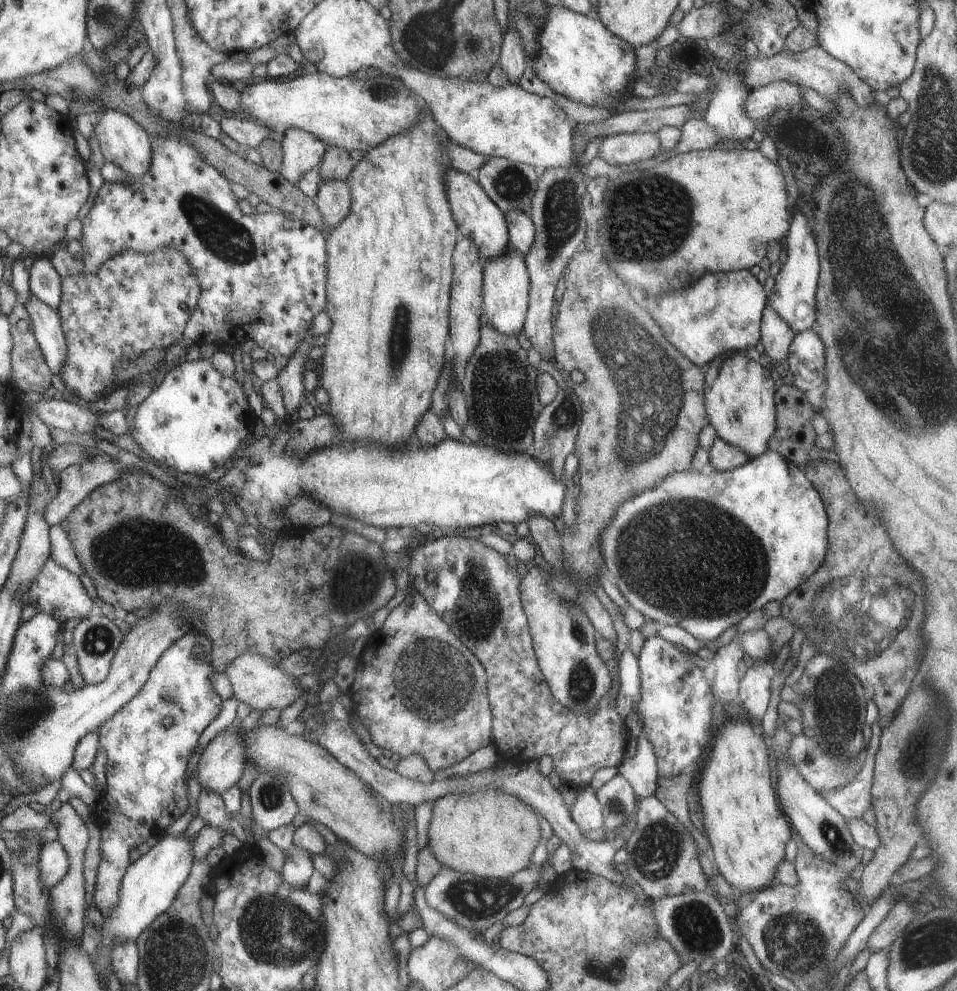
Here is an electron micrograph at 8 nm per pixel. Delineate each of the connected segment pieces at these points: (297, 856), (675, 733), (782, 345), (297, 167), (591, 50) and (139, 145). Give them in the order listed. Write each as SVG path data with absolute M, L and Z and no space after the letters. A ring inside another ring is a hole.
M292 844L287 850L287 856L279 870L279 876L291 888L301 889L306 886L313 870L309 851Z
M653 636L645 639L637 664L640 678L640 700L635 710L641 714L645 731L656 756L657 774L669 778L693 764L709 740L713 696L699 667L687 661L673 643Z
M769 305L763 309L761 344L764 346L764 359L769 364L776 364L788 355L788 348L794 330Z
M285 128L283 132L280 140L282 165L279 173L285 180L295 184L303 173L322 160L326 144L313 134L298 128Z
M554 5L549 7L536 39L539 48L530 56L533 74L557 95L585 106L600 107L612 107L633 95L631 85L637 79L634 48L613 34L599 18Z
M106 109L97 118L95 134L105 161L120 166L126 175L138 177L149 170L153 152L151 140L144 128L141 128L128 114L119 109Z

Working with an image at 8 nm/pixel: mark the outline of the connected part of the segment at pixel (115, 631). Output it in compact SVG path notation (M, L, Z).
M102 614L85 617L75 626L72 644L87 685L107 680L124 636L119 626Z

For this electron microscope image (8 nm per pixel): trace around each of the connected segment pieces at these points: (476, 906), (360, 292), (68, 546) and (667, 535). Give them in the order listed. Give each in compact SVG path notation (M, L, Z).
M543 864L528 866L502 879L484 879L443 865L424 886L424 899L429 908L450 916L459 926L483 933L495 922L500 922L508 912L524 905L523 898L536 886L536 881L542 873L541 866Z
M426 107L420 113L418 122L409 129L387 137L381 145L369 149L357 164L351 169L348 184L350 188L350 209L347 216L325 235L326 239L326 306L324 311L331 319L331 330L325 335L326 342L323 345L321 375L318 376L318 386L324 388L328 394L330 417L338 428L337 442L355 440L369 440L369 442L383 442L383 446L403 447L404 442L413 437L414 428L420 416L429 408L431 402L431 390L437 384L439 368L444 364L445 338L447 338L447 300L450 300L449 286L451 280L451 252L457 229L453 215L450 213L449 203L444 186L444 172L451 167L448 158L440 151L443 141L451 141L441 127L436 125Z
M60 524L49 527L49 538L51 538L51 554L49 554L51 560L55 560L73 574L85 573L69 535Z
M767 449L758 457L749 459L745 464L726 471L711 471L707 475L691 468L669 473L658 485L636 492L627 502L621 502L615 510L615 516L605 530L598 534L599 550L604 563L604 573L617 586L628 602L628 606L640 612L645 620L652 620L657 627L680 625L681 628L698 640L708 642L737 621L741 621L751 611L761 609L766 602L782 600L791 589L805 581L821 564L827 548L827 517L820 496L813 490L813 485L797 465L787 461L782 455Z

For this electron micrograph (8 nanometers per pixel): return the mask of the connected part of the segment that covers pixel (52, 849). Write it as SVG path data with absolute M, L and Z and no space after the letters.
M58 838L43 844L39 861L42 868L42 881L51 890L70 871L69 853Z

